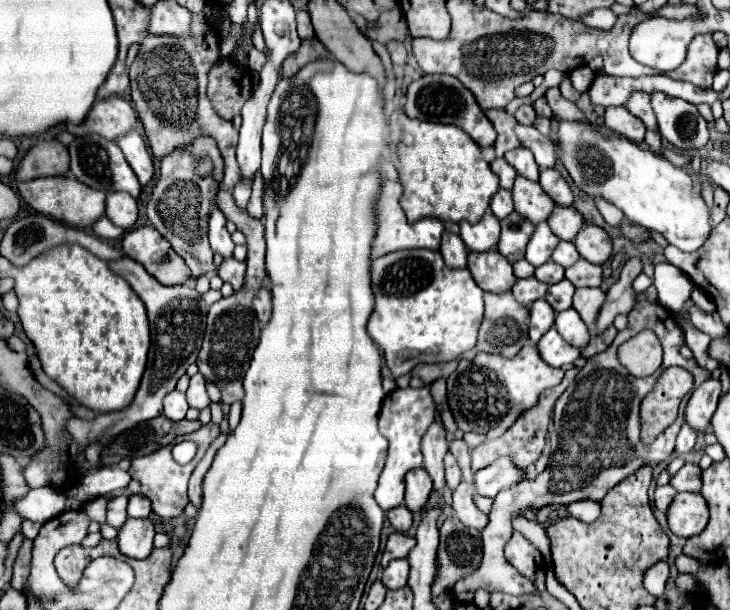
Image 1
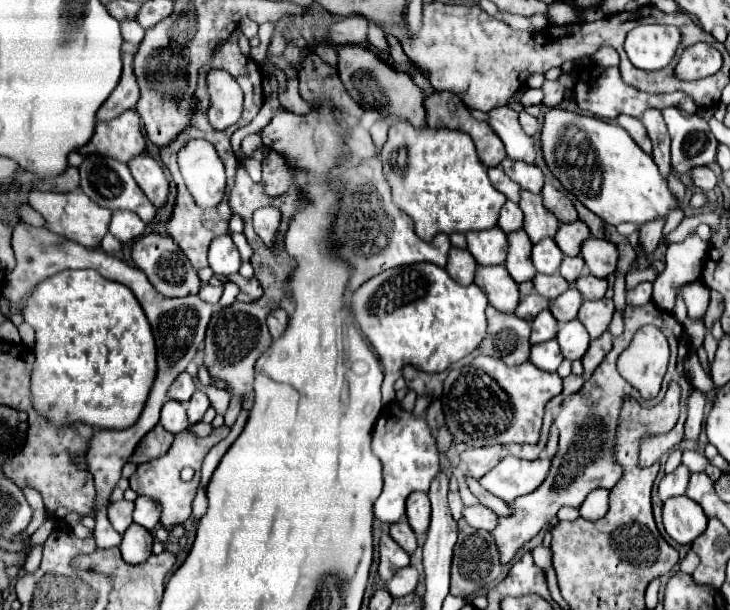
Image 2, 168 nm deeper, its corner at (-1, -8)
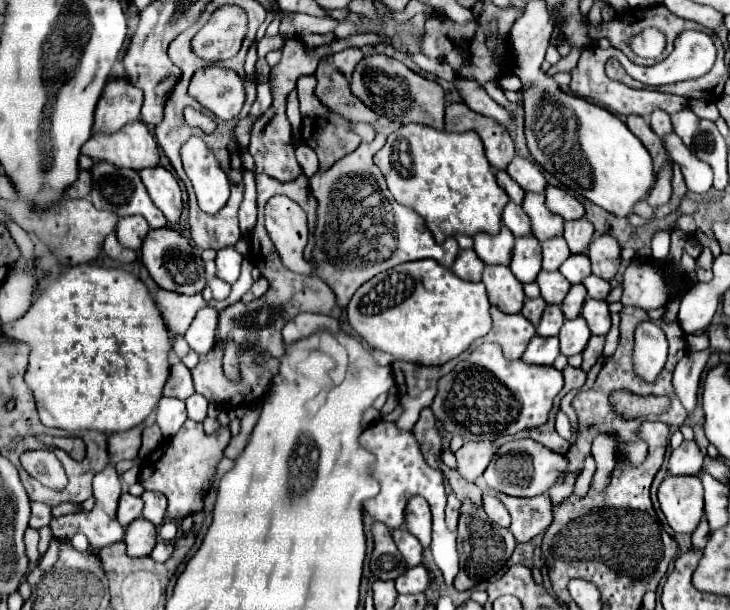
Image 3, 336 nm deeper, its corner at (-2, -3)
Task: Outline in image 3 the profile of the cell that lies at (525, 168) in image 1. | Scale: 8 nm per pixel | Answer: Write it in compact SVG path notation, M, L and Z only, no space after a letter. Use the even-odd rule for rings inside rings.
M514 156L512 162L508 164L506 172L526 190L526 192L544 192L546 188L546 178L540 170L540 166L532 160Z

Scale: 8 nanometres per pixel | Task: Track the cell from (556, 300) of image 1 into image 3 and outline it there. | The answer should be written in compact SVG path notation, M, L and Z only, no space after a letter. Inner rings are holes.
M574 284L568 292L568 296L564 298L564 302L560 304L562 312L566 318L576 318L580 314L580 308L586 300L586 288L582 284Z

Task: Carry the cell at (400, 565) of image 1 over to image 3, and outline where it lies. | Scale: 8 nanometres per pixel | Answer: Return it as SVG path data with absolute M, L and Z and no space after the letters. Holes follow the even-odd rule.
M418 564L414 568L408 568L394 582L396 582L398 594L418 594L418 592L424 592L432 580L430 580L428 570L422 564Z

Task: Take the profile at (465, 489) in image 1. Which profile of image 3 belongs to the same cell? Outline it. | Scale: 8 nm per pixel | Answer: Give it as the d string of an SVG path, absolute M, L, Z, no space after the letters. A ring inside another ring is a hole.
M484 496L484 504L482 504L484 512L488 514L488 518L498 524L498 526L504 526L508 528L510 526L510 514L508 510L504 508L504 504L498 500L498 498L492 498L492 496Z

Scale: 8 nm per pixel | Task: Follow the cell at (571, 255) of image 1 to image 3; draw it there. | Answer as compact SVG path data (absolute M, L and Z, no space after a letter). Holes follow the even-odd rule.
M570 254L568 260L560 266L560 272L568 278L570 284L580 284L590 274L590 258L586 254Z

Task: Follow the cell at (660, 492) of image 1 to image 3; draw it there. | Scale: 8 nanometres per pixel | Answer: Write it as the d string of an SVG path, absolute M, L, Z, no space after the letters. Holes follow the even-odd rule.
M682 442L680 448L672 450L668 460L668 474L670 476L694 476L702 470L702 452L698 450L696 442Z

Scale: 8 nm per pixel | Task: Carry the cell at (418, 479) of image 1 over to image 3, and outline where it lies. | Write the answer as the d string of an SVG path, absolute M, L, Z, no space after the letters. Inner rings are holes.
M412 496L406 510L406 530L412 532L424 548L430 546L430 534L432 534L432 520L430 520L430 506L422 496Z

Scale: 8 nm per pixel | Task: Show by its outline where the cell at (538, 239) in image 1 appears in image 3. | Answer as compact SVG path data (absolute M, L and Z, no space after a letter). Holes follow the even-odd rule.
M558 236L558 238L550 238L550 240L542 242L542 254L544 254L542 268L550 272L550 270L560 268L560 264L570 256L570 250L568 250L564 238Z

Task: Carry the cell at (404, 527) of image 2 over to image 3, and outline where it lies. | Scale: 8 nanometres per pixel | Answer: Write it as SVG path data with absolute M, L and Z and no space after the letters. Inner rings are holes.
M406 528L394 530L392 536L394 536L394 542L396 542L398 550L400 550L402 556L406 558L408 568L420 564L420 558L422 558L422 544L420 544L414 536L410 536L410 532L408 532Z

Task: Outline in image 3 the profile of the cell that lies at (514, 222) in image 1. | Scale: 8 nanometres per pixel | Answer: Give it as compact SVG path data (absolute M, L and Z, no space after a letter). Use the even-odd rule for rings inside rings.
M520 236L514 244L514 254L510 270L520 282L534 282L542 270L542 250L540 242L534 236Z

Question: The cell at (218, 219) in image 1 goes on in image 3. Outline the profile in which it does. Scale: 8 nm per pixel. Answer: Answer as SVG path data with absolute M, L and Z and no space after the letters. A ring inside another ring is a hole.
M226 246L226 248L220 248L216 252L218 278L234 284L240 276L240 264L242 264L242 254L236 252L234 246Z

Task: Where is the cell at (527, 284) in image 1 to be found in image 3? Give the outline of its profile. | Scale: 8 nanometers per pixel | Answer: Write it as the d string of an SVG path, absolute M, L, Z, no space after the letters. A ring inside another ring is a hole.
M540 296L540 298L532 298L532 300L526 300L526 304L524 304L524 308L522 308L522 314L524 314L534 326L538 326L544 308L546 308L546 300L544 300L542 296Z

